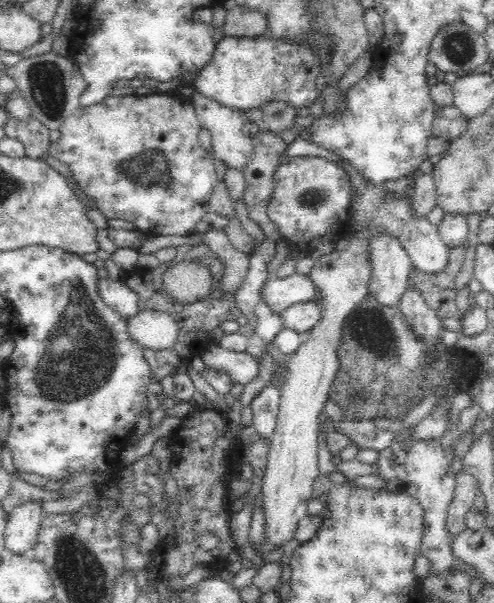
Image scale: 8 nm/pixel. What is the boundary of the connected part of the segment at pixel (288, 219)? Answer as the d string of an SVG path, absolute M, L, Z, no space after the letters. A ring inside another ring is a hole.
M296 156L282 160L272 174L272 194L266 202L267 216L277 224L280 238L286 242L289 250L310 252L325 242L342 244L350 228L351 184L348 175L334 161L324 157Z

